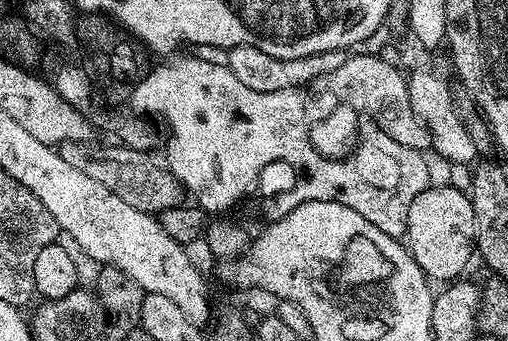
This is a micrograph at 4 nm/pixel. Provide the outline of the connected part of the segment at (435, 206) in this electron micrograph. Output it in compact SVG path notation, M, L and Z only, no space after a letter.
M437 186L425 189L411 202L408 208L407 246L416 263L432 281L451 282L474 257L476 247L477 221L475 220L472 197L451 186Z

